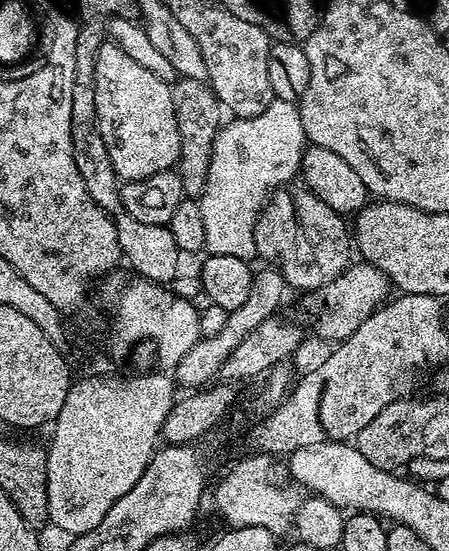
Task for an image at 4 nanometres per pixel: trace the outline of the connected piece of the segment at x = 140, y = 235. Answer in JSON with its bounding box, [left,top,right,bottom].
[70,26,182,285]

